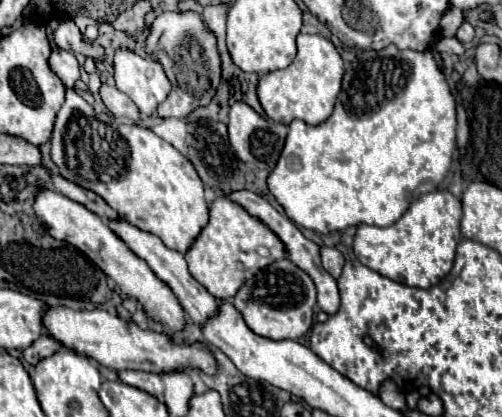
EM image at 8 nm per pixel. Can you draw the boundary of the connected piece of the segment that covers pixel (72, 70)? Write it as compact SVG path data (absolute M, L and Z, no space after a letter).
M65 49L51 51L49 65L59 75L59 79L65 83L67 89L71 89L73 83L79 79L79 63L71 51L65 51Z

